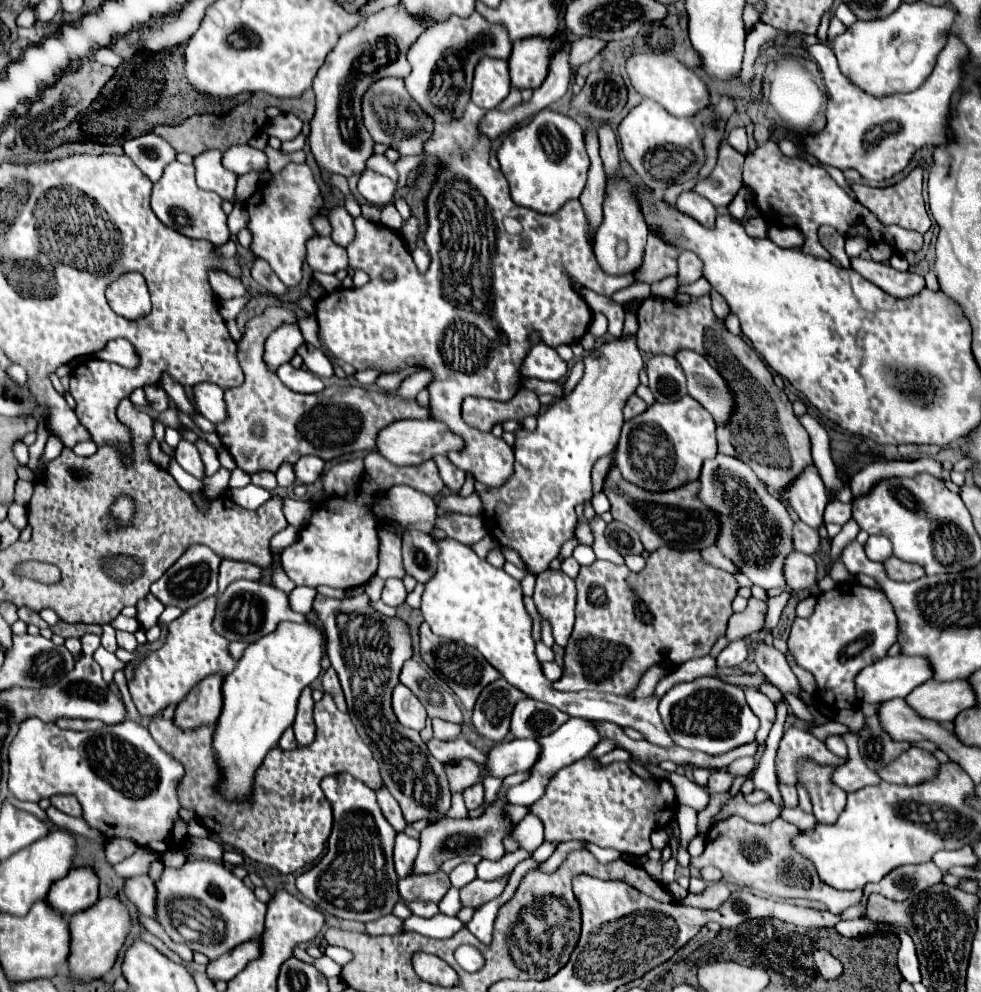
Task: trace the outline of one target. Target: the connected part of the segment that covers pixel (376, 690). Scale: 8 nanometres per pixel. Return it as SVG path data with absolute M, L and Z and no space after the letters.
M318 594L314 598L314 610L328 634L328 658L340 678L348 714L378 760L384 786L398 800L408 824L422 818L440 820L450 808L450 790L446 788L446 776L442 776L442 762L428 752L418 732L398 724L390 708L390 696L400 682L402 664L412 656L408 626L398 618L388 618L372 610L366 594L346 600Z

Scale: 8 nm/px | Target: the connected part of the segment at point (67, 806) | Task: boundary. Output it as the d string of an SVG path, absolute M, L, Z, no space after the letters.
M52 796L50 802L54 808L58 808L60 812L64 812L68 816L80 816L80 812L82 812L82 808L80 808L78 800L74 800L74 796Z

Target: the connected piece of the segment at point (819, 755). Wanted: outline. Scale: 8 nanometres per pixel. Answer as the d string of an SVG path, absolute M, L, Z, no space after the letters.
M788 728L782 736L778 756L776 756L776 774L784 784L796 784L798 782L798 760L810 760L820 766L832 766L838 768L848 762L848 758L840 758L832 754L824 742L820 742L816 736L812 736L806 730L800 728Z

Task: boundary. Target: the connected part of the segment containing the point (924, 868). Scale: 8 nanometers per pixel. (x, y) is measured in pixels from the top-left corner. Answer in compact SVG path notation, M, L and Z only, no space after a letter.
M934 862L918 864L918 866L902 866L884 876L878 884L866 884L864 898L872 892L880 892L882 896L902 902L910 898L910 894L918 894L934 884L942 882L942 870Z

